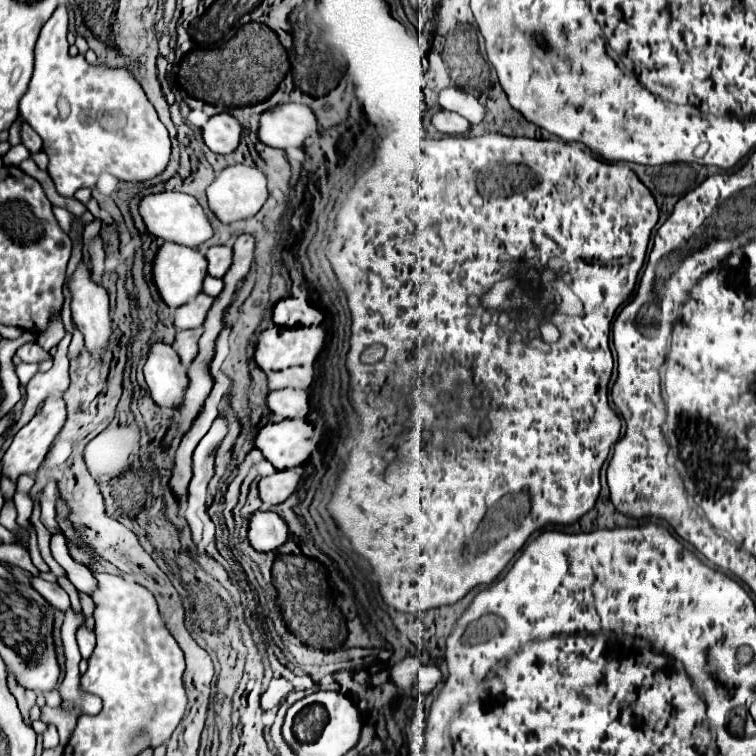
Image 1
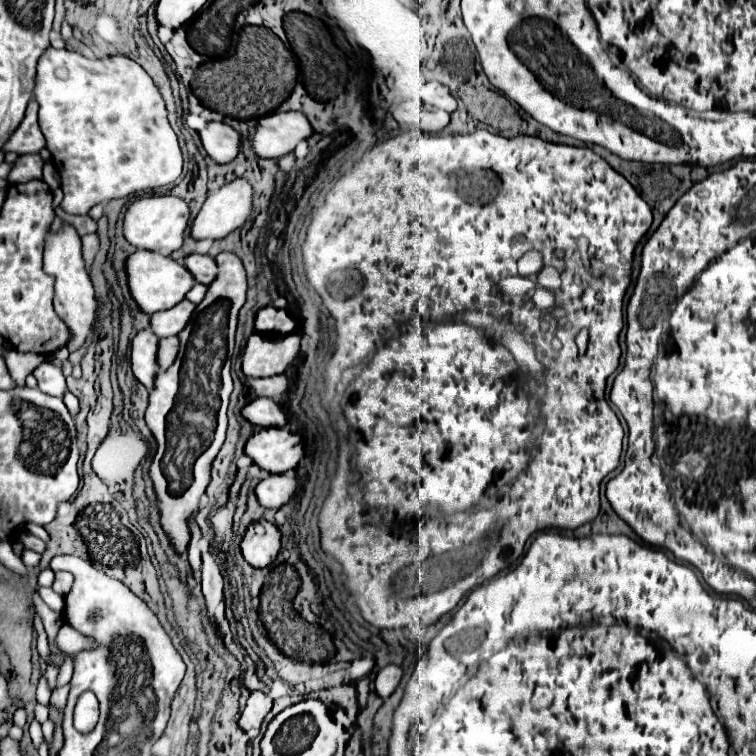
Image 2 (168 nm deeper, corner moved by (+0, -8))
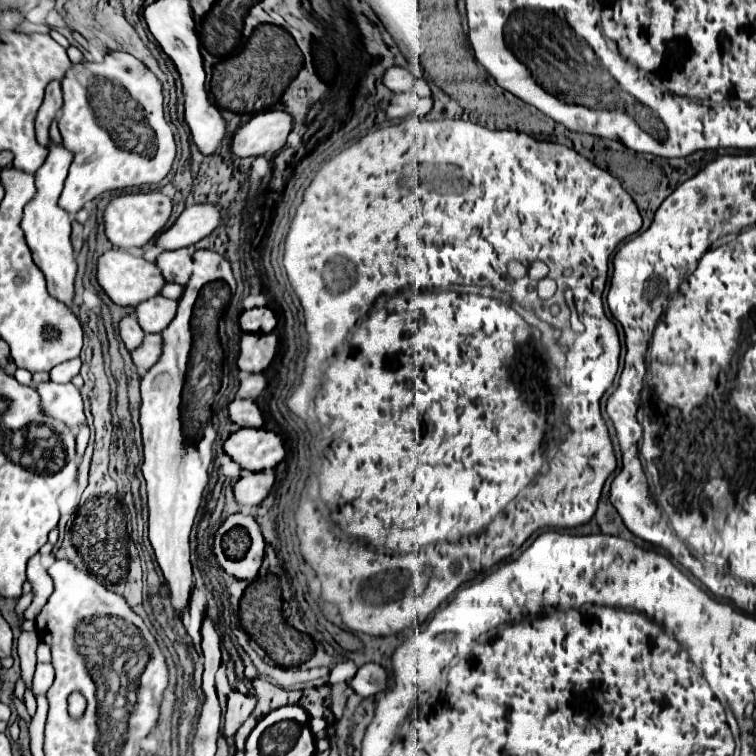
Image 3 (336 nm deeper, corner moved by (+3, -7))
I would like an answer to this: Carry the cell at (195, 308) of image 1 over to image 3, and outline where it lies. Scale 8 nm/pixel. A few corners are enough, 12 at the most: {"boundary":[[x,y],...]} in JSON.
{"boundary":[[152,297],[136,307],[146,333],[162,333],[176,315],[176,301]]}

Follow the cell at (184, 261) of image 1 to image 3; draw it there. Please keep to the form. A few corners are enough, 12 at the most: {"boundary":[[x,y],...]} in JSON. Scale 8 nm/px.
{"boundary":[[130,251],[98,259],[98,283],[116,305],[160,295],[156,263]]}

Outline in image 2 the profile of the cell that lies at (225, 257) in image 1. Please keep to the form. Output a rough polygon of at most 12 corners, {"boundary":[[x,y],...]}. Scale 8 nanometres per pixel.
{"boundary":[[189,254],[185,268],[199,284],[215,278],[215,258]]}

